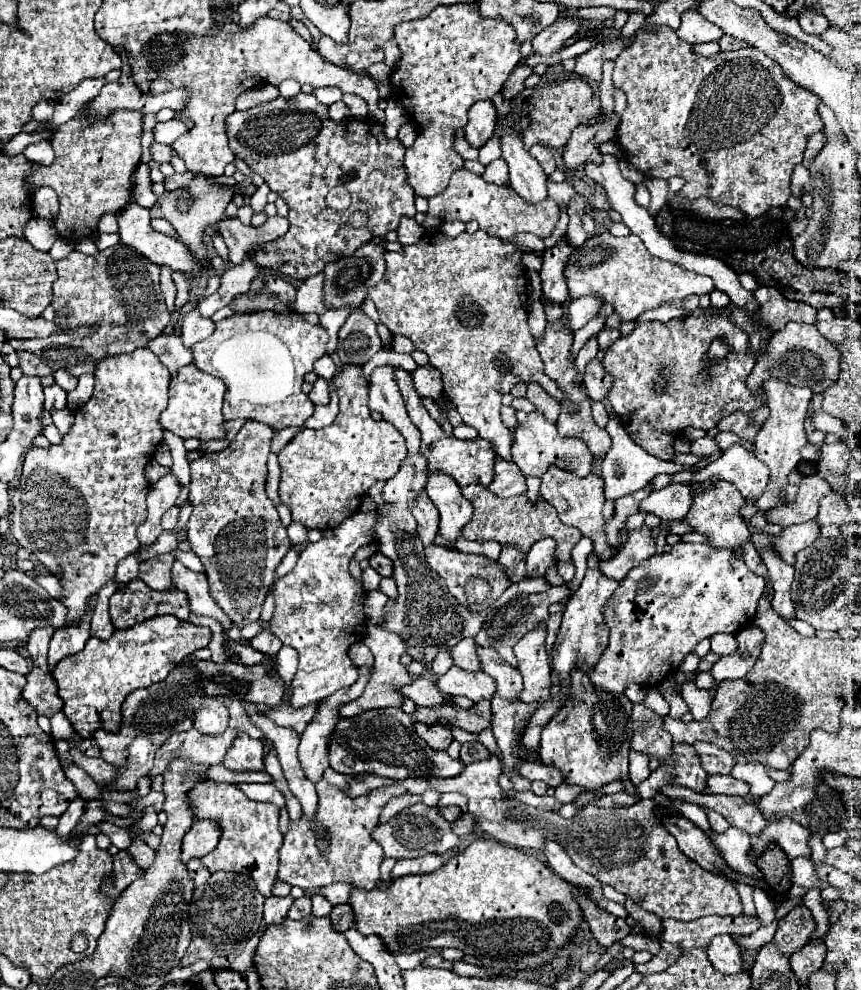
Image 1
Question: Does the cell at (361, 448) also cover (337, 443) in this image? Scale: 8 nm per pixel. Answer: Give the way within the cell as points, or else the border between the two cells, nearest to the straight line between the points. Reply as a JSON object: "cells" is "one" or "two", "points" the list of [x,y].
{"cells":"one","points":[[350,442]]}

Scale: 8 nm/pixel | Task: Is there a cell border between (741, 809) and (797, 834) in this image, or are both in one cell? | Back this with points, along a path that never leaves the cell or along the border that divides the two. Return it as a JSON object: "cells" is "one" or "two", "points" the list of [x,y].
{"cells":"two","points":[[752,838],[758,837],[768,827],[770,820]]}

